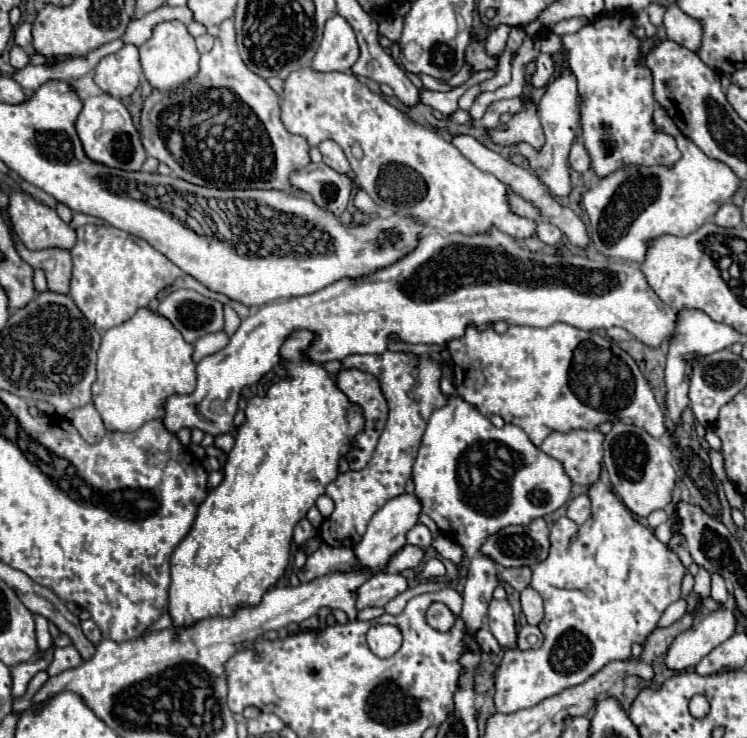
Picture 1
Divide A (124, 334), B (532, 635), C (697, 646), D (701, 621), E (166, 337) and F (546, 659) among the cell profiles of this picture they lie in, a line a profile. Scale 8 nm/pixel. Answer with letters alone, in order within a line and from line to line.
A E
B
C D
F

